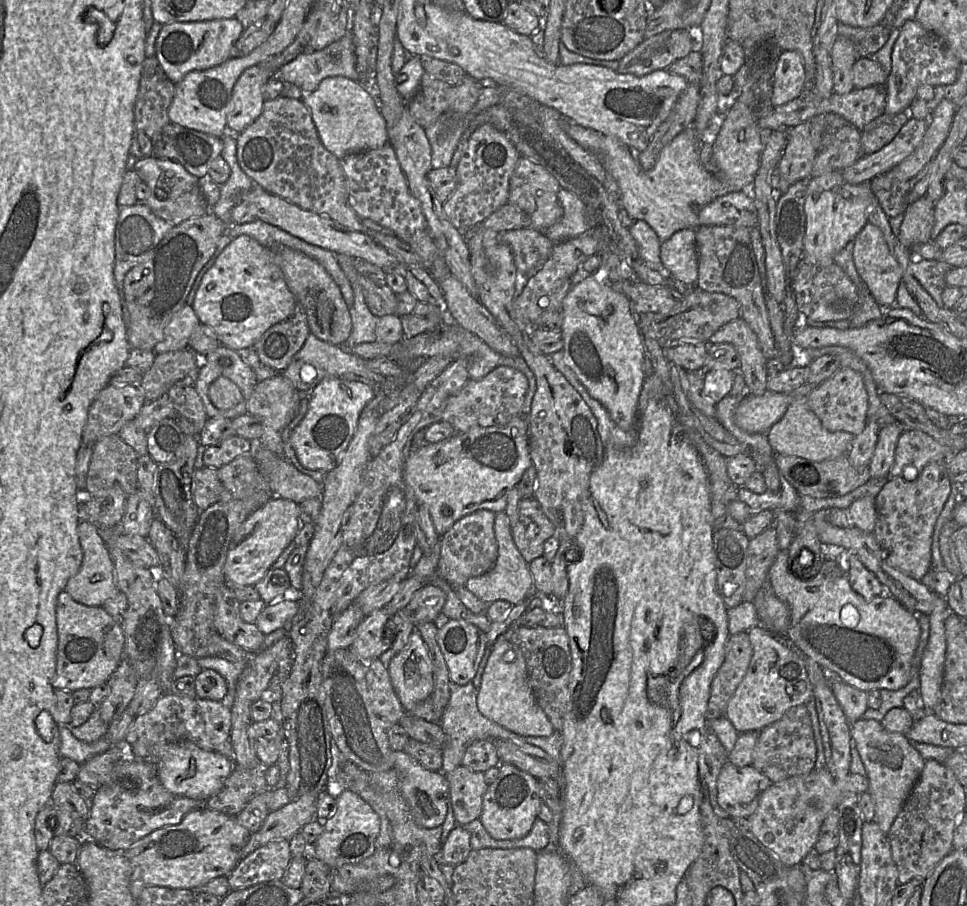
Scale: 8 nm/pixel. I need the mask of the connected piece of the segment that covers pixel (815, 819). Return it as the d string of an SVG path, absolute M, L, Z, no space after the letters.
M826 768L813 769L806 775L792 776L772 783L760 794L758 806L754 813L747 817L750 823L750 832L775 854L785 867L799 866L806 854L814 848L821 824L827 814L836 809L844 797L860 796L862 793L868 792L868 788L867 776L849 773L843 779L835 779Z

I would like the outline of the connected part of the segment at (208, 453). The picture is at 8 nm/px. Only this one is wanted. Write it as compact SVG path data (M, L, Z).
M239 435L230 436L218 444L206 447L203 463L219 469L244 453L249 453L251 441Z

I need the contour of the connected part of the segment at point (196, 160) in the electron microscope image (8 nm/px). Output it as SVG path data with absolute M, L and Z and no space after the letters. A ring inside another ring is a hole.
M169 122L154 144L153 156L176 161L192 175L202 178L208 177L211 163L222 150L221 137Z

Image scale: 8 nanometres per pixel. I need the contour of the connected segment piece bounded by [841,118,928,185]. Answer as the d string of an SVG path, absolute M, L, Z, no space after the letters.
M909 119L892 142L875 153L863 155L853 165L842 170L844 181L851 185L869 183L873 178L889 172L894 166L910 156L920 146L926 134L927 127L928 121L926 119Z

